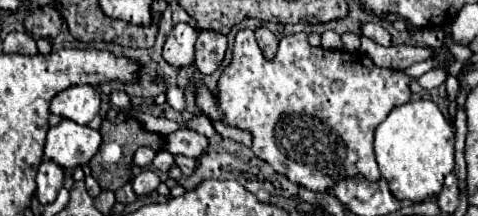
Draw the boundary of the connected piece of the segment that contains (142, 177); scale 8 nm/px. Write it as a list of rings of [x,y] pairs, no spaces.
[[[143,169],[143,171],[141,171],[139,175],[135,175],[135,179],[133,179],[133,191],[135,191],[137,195],[151,193],[153,189],[159,187],[159,183],[161,183],[161,179],[159,179],[159,175],[157,175],[155,171]]]

